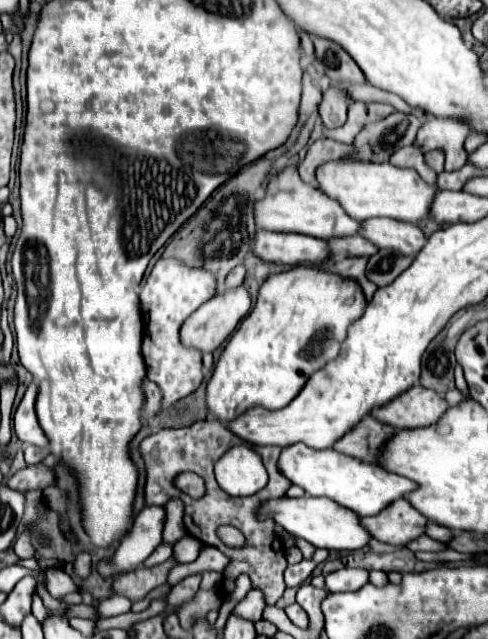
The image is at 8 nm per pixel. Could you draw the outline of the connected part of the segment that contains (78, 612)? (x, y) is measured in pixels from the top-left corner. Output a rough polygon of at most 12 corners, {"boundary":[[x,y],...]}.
{"boundary":[[69,605],[65,617],[99,619],[97,607]]}

